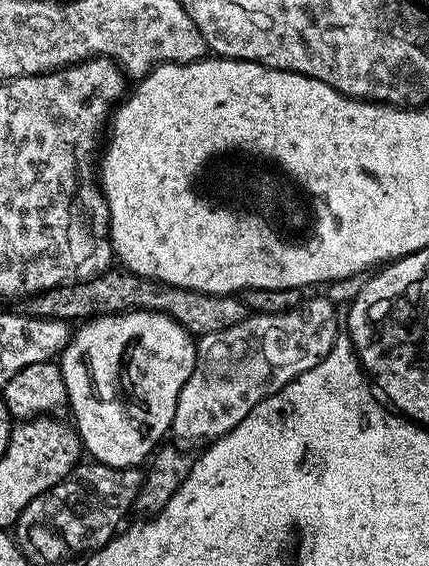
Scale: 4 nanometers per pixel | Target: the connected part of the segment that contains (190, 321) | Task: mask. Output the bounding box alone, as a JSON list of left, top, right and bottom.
[23,268,247,336]

